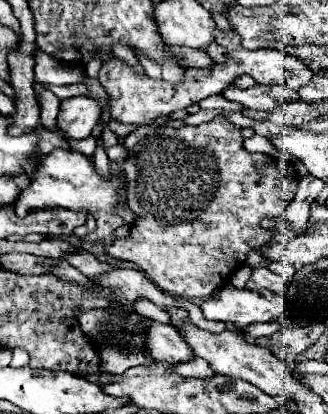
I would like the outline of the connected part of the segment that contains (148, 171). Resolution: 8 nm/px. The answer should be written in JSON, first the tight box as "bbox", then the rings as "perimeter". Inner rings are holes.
{"bbox":[107,120,299,300],"perimeter":[[[227,120],[185,126],[181,130],[159,128],[131,148],[123,170],[129,178],[129,208],[133,210],[137,220],[133,222],[129,236],[123,240],[115,240],[107,248],[107,254],[113,258],[135,262],[161,290],[189,300],[203,300],[213,294],[225,284],[229,274],[245,264],[251,250],[285,232],[283,214],[291,204],[299,184],[299,176],[289,170],[287,160],[267,154],[249,154],[243,148],[241,130]],[[263,216],[277,218],[277,230],[263,230],[259,226]]]}

